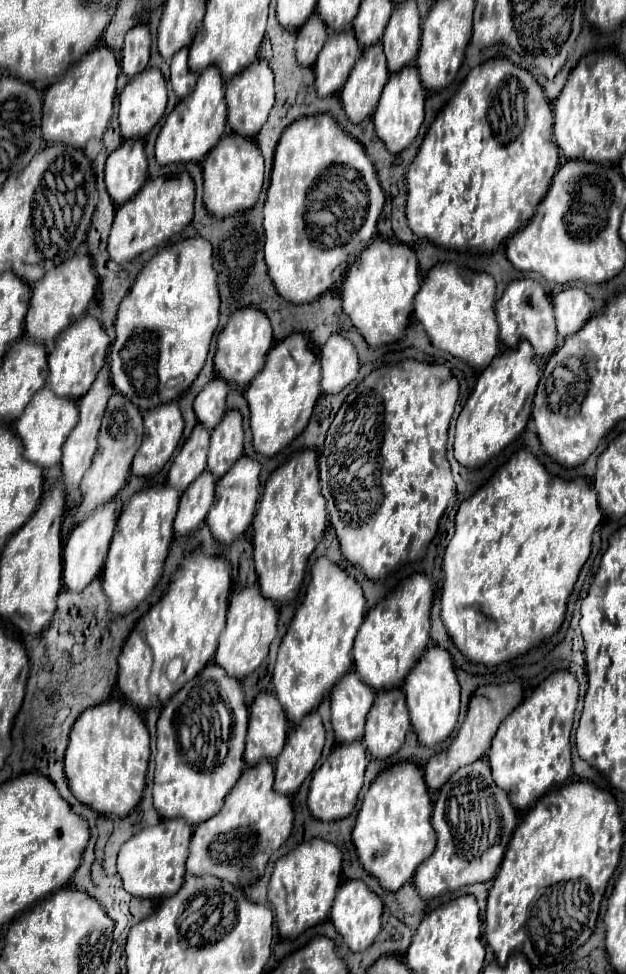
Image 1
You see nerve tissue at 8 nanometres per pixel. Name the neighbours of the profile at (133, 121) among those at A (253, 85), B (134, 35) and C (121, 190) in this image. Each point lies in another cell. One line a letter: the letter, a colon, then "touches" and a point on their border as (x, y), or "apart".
A: apart
B: touches (140, 72)
C: touches (132, 138)

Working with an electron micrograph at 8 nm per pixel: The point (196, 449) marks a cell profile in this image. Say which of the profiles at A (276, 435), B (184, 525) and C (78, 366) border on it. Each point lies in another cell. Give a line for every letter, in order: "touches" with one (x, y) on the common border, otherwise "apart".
A: apart
B: touches (194, 481)
C: apart

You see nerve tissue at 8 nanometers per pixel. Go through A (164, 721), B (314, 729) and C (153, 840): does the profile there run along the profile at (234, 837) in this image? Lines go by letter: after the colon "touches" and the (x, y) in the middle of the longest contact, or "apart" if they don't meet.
A: touches (224, 799)
B: touches (274, 780)
C: touches (188, 851)

